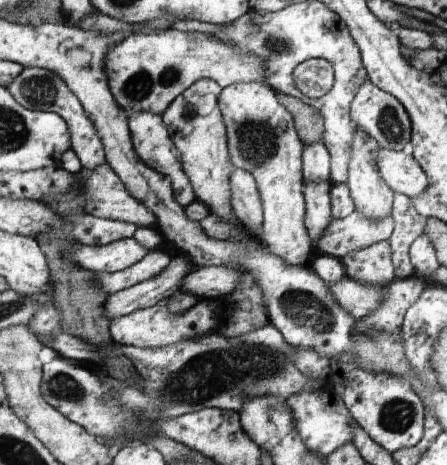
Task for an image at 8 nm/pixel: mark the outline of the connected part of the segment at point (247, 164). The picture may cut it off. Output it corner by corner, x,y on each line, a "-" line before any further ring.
242,82
222,91
222,117
228,133
230,157
236,168
242,168
256,178
261,200
264,202
264,223
260,243
268,247
282,261
304,266
312,253
308,227
304,227
304,198
302,197
303,153
293,114
278,99
278,91
262,82

